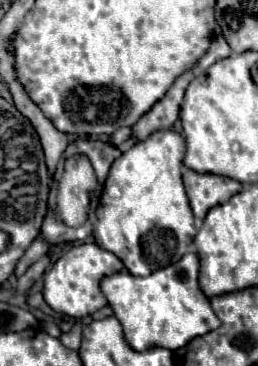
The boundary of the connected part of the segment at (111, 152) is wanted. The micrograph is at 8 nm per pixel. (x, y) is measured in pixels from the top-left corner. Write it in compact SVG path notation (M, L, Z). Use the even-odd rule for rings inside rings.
M79 138L79 140L71 142L67 152L65 152L65 158L69 154L75 154L75 152L87 154L87 158L93 162L93 170L97 170L97 178L101 178L101 184L105 182L109 166L113 164L113 160L117 156L121 156L121 152L113 144L107 144L107 142L103 144L101 140L91 140L91 138L85 138L85 140Z

